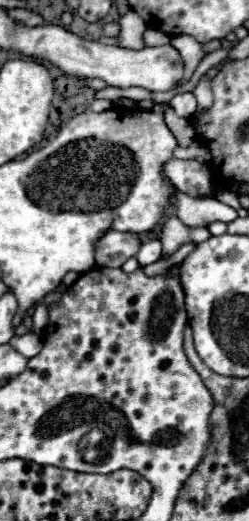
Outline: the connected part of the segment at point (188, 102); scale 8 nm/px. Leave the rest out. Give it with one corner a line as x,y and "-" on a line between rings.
178,93
172,101
170,101
172,109
176,111
178,117
190,119
197,111
197,101
192,93

